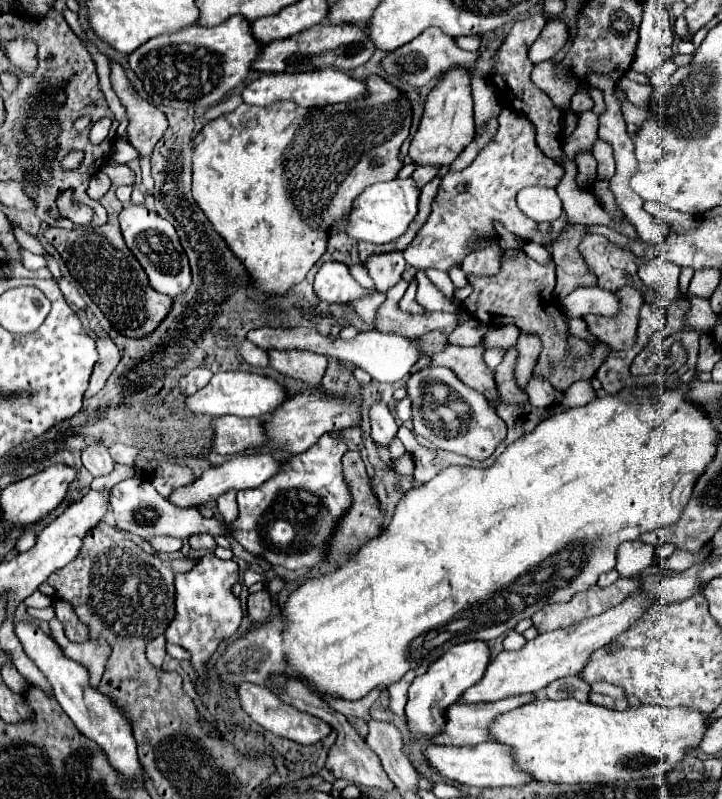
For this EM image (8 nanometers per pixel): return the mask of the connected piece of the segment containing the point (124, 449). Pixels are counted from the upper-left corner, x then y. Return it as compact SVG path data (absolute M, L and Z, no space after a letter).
M115 443L115 445L109 447L109 453L111 453L111 459L113 459L115 463L121 463L121 465L135 465L137 455L139 455L139 449L137 449L137 447L131 447L131 445Z

